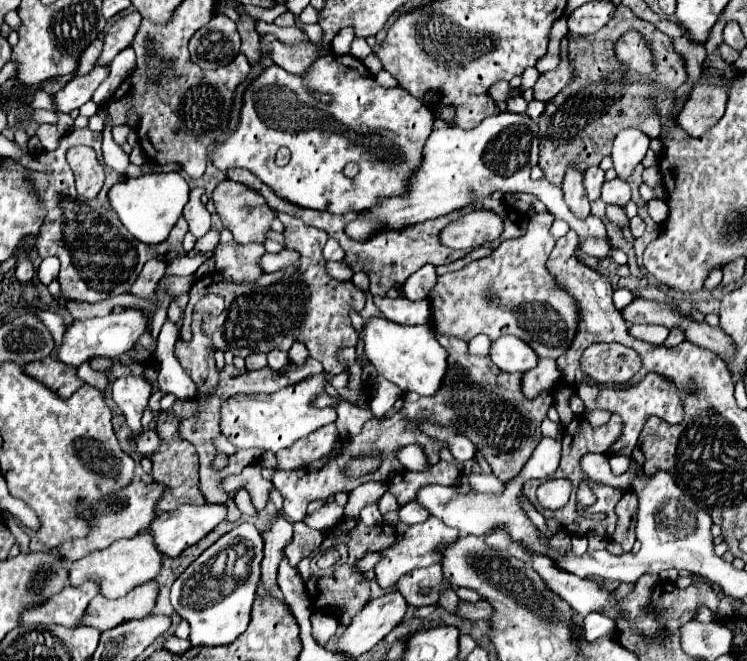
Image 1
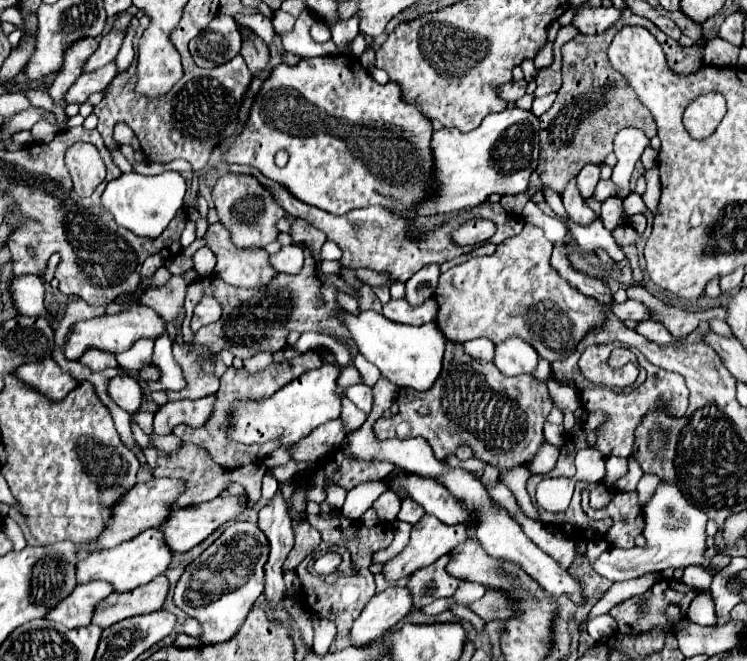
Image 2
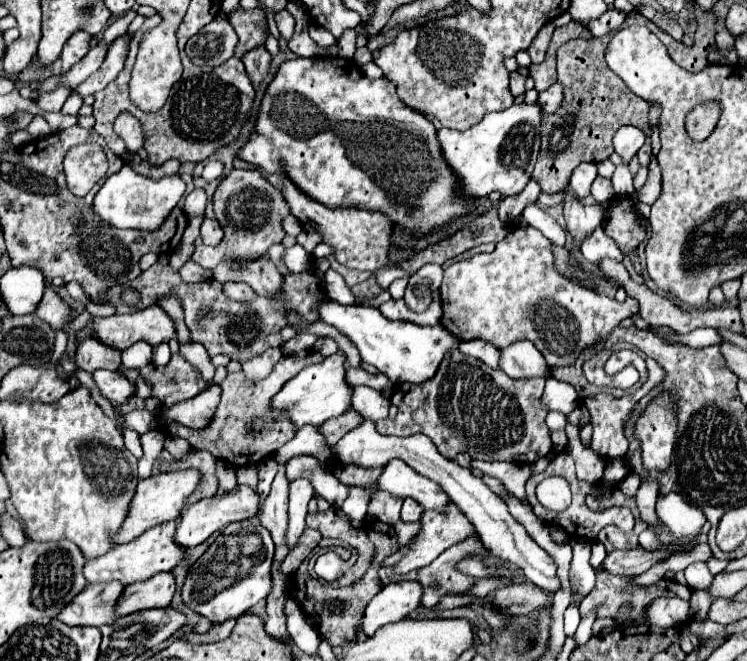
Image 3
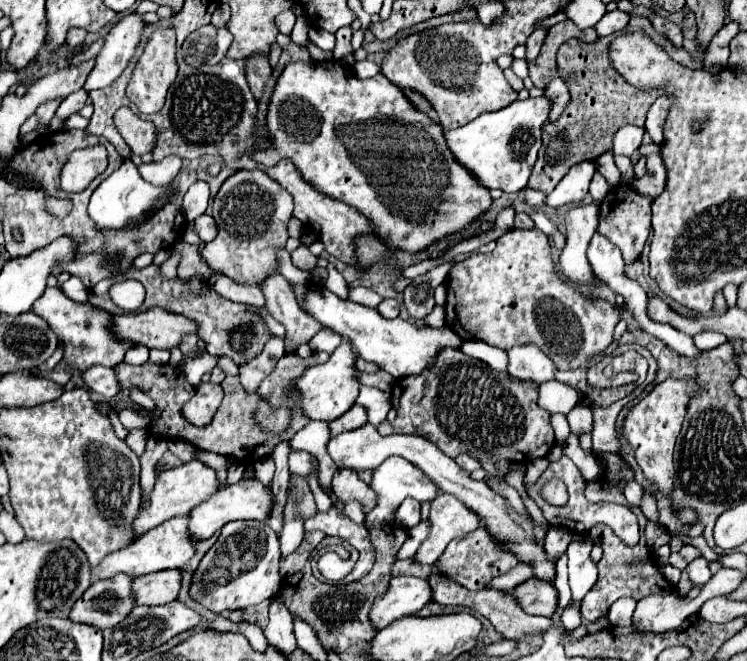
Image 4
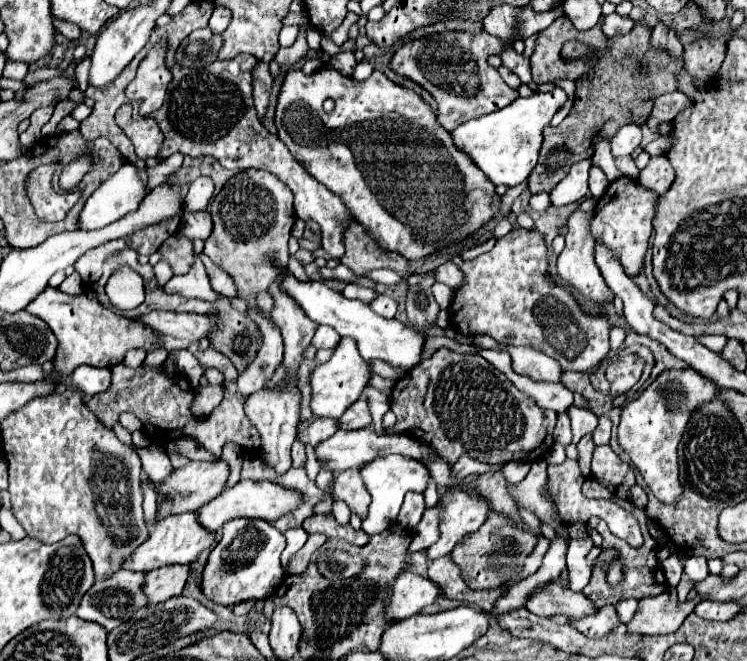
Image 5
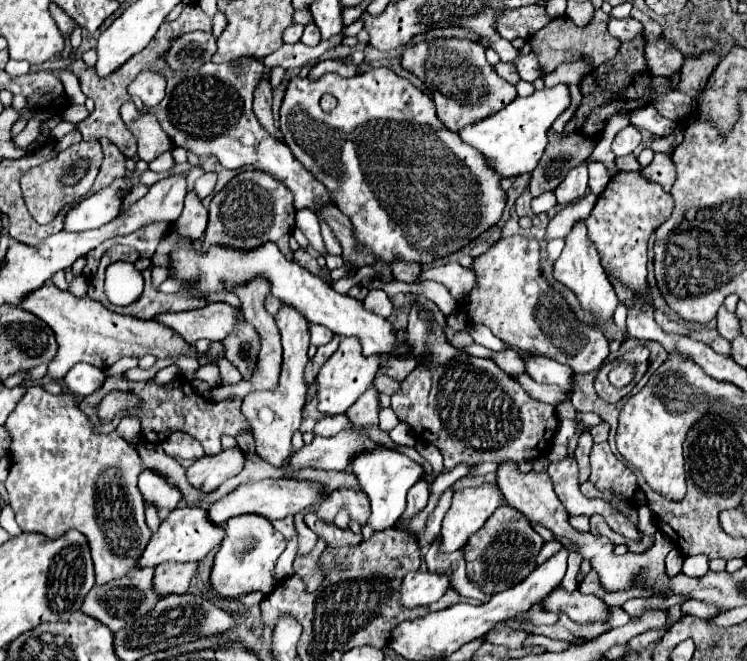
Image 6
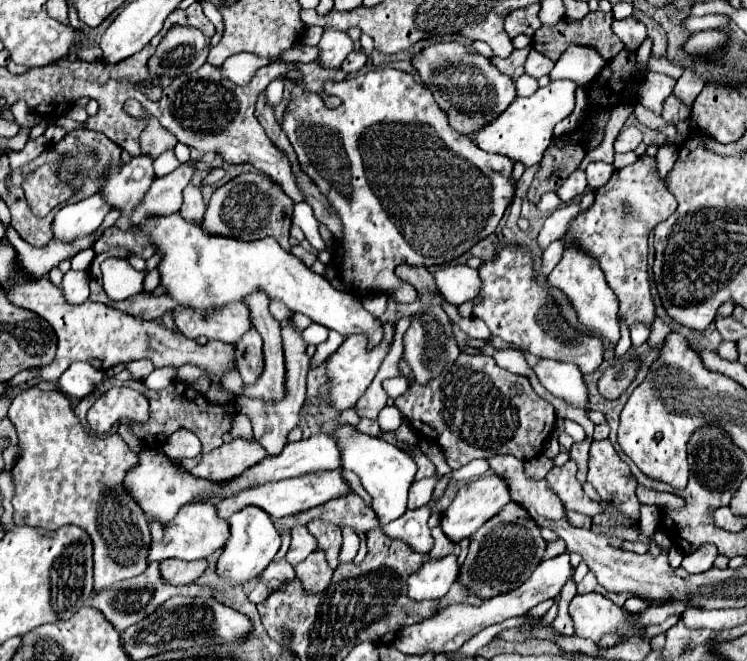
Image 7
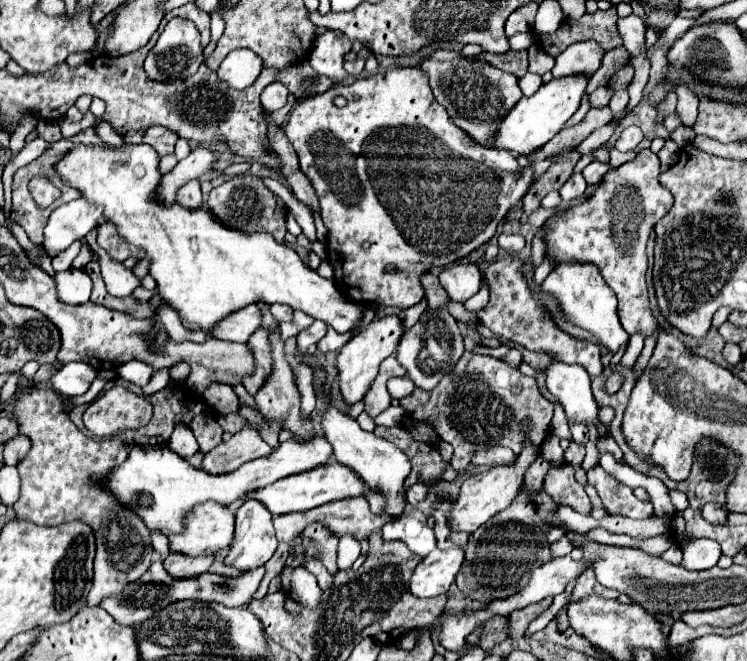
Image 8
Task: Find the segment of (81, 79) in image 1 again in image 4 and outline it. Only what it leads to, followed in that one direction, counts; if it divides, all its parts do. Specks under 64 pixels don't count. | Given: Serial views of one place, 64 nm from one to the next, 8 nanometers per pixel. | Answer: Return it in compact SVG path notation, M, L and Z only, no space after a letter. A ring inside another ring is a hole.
M130 12L110 26L104 46L94 58L96 64L86 78L84 88L88 92L106 88L124 72L130 58L140 46L140 36L144 28L146 28L146 22L138 12Z

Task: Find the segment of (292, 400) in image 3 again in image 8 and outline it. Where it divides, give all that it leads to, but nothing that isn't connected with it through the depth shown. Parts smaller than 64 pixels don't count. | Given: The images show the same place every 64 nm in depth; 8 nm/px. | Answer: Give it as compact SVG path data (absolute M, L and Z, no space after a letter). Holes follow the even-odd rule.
M388 314L388 316L380 316L372 320L346 346L342 346L336 364L338 364L338 376L340 376L340 392L348 404L354 404L364 398L364 394L372 386L372 380L378 376L378 368L382 360L396 350L404 332L406 332L404 320L396 314Z

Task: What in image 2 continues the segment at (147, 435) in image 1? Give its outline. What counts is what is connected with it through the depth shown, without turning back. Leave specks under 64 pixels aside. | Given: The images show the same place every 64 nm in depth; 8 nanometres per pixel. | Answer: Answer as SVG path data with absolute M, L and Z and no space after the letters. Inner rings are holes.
M152 434L152 444L156 448L164 450L166 454L176 454L180 450L182 440L178 436L174 436L174 434L168 434L168 436L156 436L156 434Z

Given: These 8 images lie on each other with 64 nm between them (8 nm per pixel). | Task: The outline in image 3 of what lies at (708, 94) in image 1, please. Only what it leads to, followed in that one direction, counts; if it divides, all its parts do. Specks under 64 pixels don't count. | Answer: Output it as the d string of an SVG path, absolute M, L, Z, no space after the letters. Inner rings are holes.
M700 104L700 106L696 106L686 118L686 130L688 130L690 138L704 140L706 136L710 136L710 132L716 126L718 116L720 116L720 108L716 104Z

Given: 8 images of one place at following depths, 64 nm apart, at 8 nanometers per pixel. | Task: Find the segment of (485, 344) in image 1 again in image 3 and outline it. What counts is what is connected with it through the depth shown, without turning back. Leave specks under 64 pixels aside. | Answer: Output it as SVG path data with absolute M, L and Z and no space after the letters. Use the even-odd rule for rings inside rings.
M468 340L460 344L460 350L468 356L474 356L478 360L482 360L484 364L488 364L490 368L498 368L500 362L500 352L496 350L496 346L484 342L484 340Z

